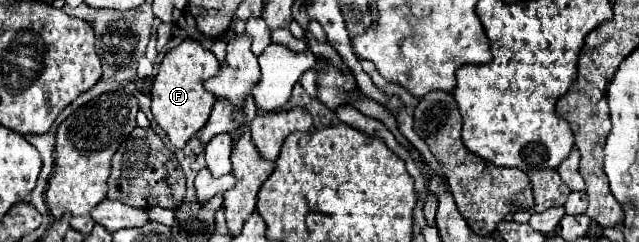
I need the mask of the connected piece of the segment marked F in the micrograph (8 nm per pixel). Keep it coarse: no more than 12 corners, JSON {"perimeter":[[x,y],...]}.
{"perimeter":[[193,38],[165,54],[151,112],[175,148],[205,126],[219,62]]}

